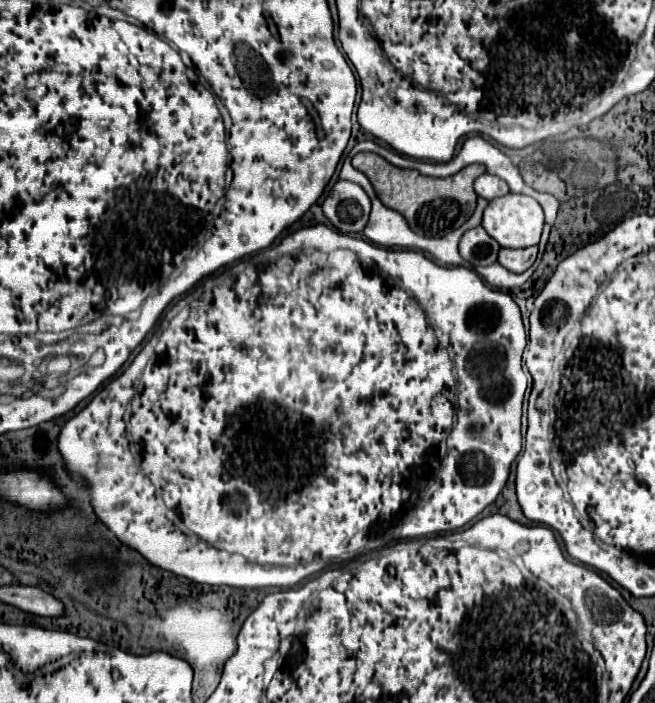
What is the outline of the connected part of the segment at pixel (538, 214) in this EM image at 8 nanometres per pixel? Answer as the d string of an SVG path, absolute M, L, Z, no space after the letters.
M514 192L490 200L482 216L482 228L504 248L528 248L538 244L542 226L544 226L544 212L540 204L530 196Z

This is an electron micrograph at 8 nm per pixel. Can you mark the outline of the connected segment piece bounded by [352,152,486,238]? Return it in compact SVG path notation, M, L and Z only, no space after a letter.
M370 152L356 154L352 158L352 166L366 174L366 178L374 186L374 190L384 206L400 212L416 234L430 236L430 238L444 236L444 234L456 230L472 216L476 198L478 198L472 188L472 182L486 170L482 164L470 164L454 176L430 178L430 176L422 176L416 170L396 168L390 162L386 162L384 158L380 158L378 154L370 154Z

